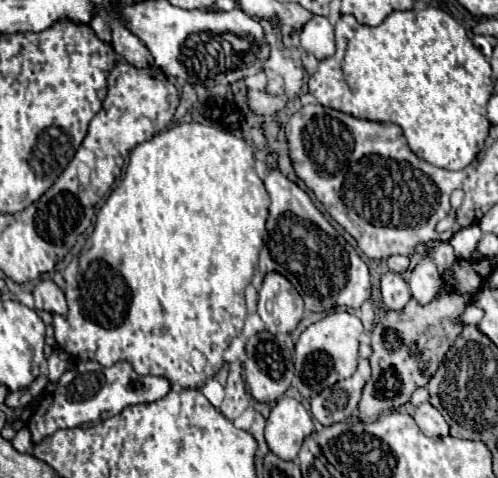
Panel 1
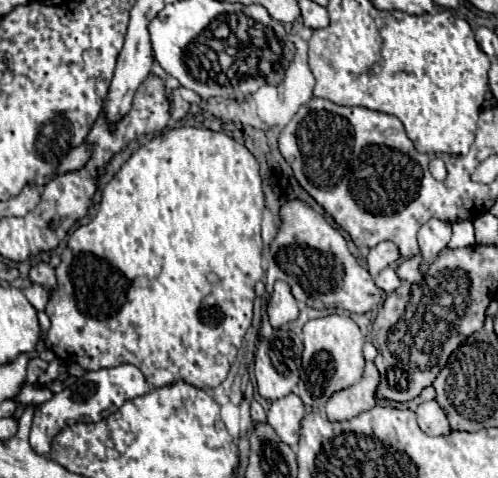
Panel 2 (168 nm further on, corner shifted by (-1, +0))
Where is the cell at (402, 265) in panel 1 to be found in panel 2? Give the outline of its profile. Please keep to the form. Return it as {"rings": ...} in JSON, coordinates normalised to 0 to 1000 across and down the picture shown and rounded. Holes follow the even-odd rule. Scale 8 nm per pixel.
{"rings":[[[783,504],[759,508],[735,533],[735,550],[739,550],[739,563],[747,567],[747,575],[759,575],[767,563],[791,554],[799,542],[803,542],[799,517],[791,508],[783,508]]]}

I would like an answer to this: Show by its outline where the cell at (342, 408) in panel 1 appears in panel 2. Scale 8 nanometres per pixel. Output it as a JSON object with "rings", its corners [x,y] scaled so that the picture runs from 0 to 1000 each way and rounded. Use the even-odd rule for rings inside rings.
{"rings":[[[747,755],[735,759],[731,789],[723,801],[671,822],[655,847],[655,872],[663,881],[695,881],[715,872],[719,864],[747,856],[755,847],[755,814],[759,814],[763,780]]]}

